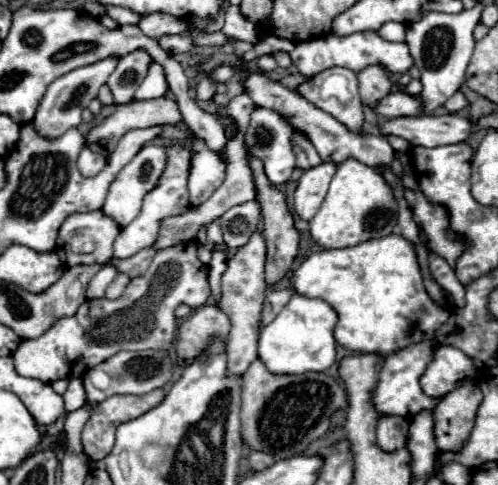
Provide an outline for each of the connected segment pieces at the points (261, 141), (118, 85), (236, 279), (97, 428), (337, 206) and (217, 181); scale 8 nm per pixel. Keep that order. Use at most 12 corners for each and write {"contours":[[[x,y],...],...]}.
{"contours":[[[254,108],[246,144],[272,184],[296,168],[294,124]],[[144,50],[118,60],[108,78],[114,104],[128,104],[152,60]],[[252,234],[222,276],[228,374],[258,358],[266,246]],[[164,392],[110,396],[82,432],[84,452],[102,460],[114,432],[164,400]],[[344,160],[310,220],[322,248],[394,232],[388,182]],[[196,138],[188,176],[190,204],[206,202],[226,166]]]}

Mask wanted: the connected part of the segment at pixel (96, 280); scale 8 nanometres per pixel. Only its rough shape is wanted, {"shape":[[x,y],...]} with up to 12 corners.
{"shape":[[102,268],[86,288],[86,298],[102,298],[118,272]]}

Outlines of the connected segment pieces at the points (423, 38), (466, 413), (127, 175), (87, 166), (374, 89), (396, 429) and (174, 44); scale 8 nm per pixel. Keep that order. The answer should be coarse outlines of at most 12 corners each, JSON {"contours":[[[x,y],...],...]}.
{"contours":[[[482,4],[428,12],[406,44],[428,112],[464,82]],[[464,382],[434,412],[438,450],[468,438],[482,392]],[[146,144],[112,182],[104,214],[128,226],[168,162]],[[82,148],[78,170],[96,176],[104,168],[104,156]],[[380,66],[358,74],[362,102],[370,108],[390,94],[390,80]],[[382,416],[378,446],[396,452],[406,446],[410,422]],[[162,36],[158,44],[170,54],[194,48],[192,36]]]}

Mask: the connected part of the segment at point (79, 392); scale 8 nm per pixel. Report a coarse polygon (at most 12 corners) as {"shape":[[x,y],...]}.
{"shape":[[80,378],[68,384],[64,394],[66,412],[86,402]]}

